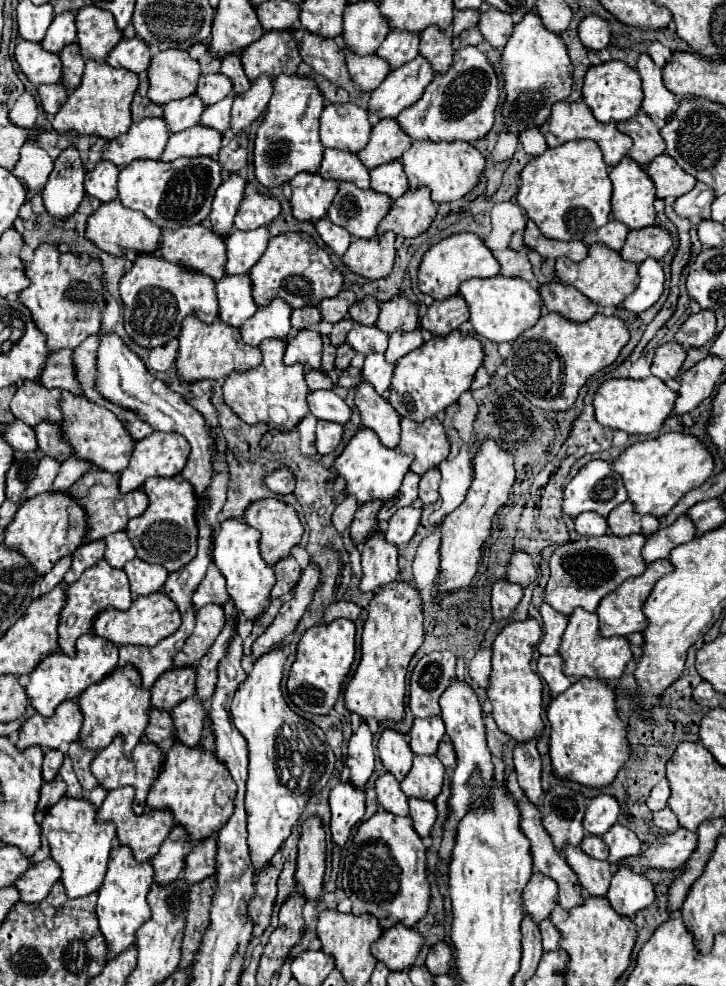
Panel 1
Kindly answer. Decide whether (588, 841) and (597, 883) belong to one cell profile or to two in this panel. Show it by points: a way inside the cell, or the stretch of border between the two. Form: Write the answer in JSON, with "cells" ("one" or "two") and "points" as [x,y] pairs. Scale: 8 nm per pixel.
{"cells":"two","points":[[580,847],[581,850],[585,852],[587,856],[590,856],[595,860],[607,861]]}

